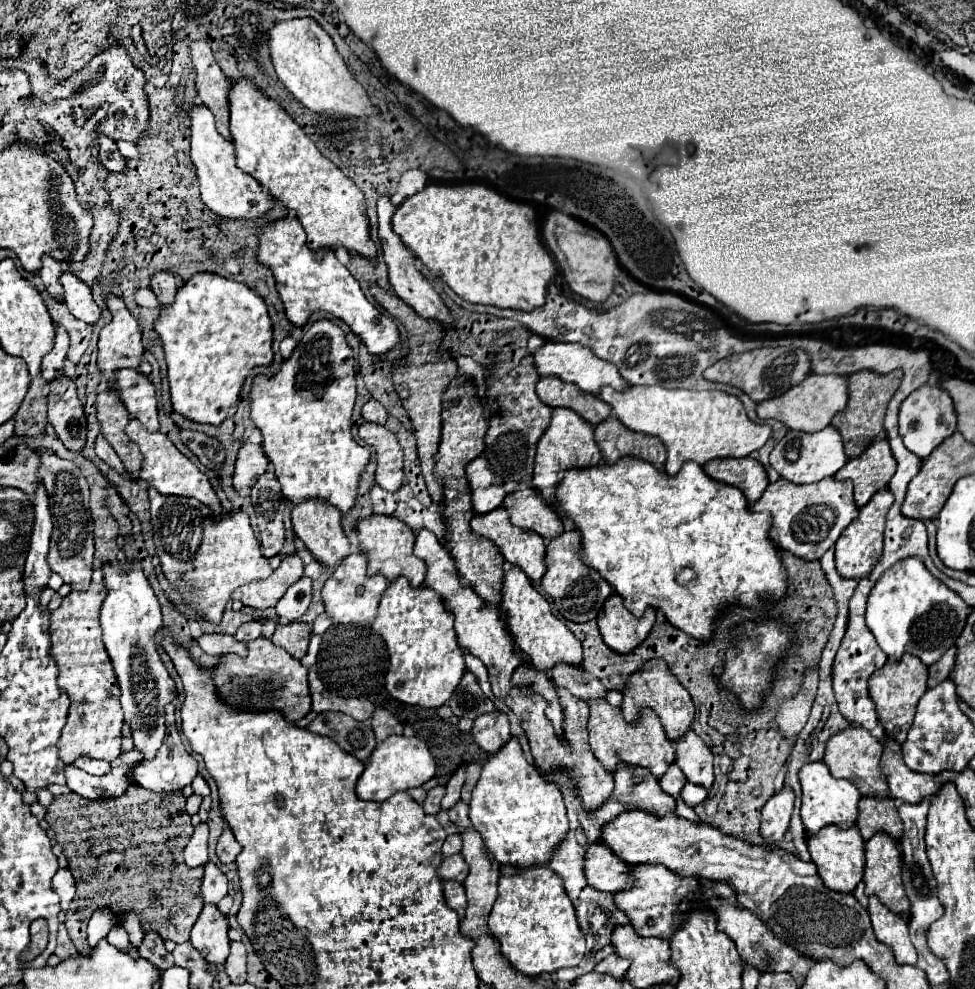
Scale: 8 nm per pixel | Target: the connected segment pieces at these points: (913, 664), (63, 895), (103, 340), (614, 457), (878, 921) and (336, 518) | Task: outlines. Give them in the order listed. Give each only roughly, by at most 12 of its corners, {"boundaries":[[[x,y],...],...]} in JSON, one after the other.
{"boundaries":[[[914,655],[868,679],[878,721],[906,741],[928,667]],[[68,869],[54,875],[54,891],[60,907],[68,911],[75,897],[76,882]],[[108,295],[98,369],[116,389],[118,369],[142,363],[142,331],[120,297]],[[616,417],[596,425],[604,461],[636,457],[664,471],[656,437],[632,433]],[[870,897],[876,939],[900,965],[916,965],[906,919]],[[324,501],[292,509],[296,537],[322,565],[350,555],[342,513]]]}

